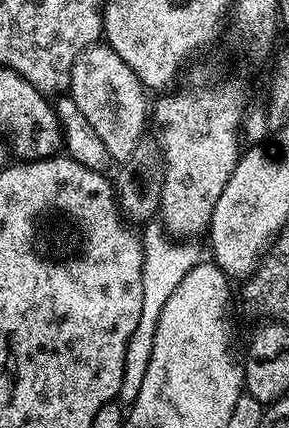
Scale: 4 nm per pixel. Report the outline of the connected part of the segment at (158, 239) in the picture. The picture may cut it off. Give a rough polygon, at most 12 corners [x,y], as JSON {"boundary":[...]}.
{"boundary":[[143,237],[143,315],[125,352],[120,400],[132,403],[163,303],[203,257],[192,240]]}

